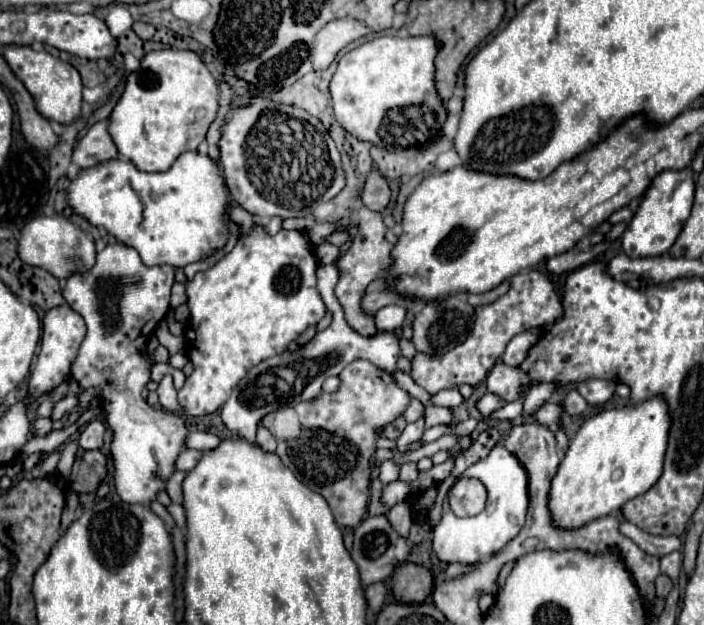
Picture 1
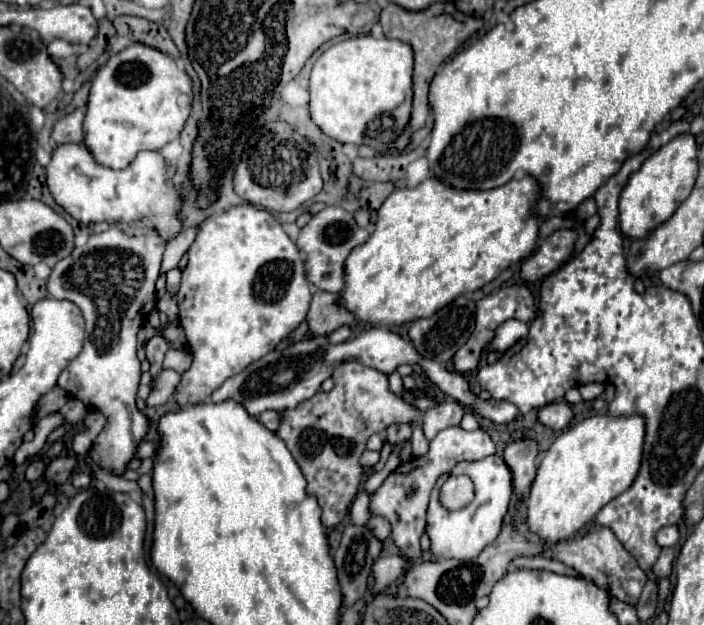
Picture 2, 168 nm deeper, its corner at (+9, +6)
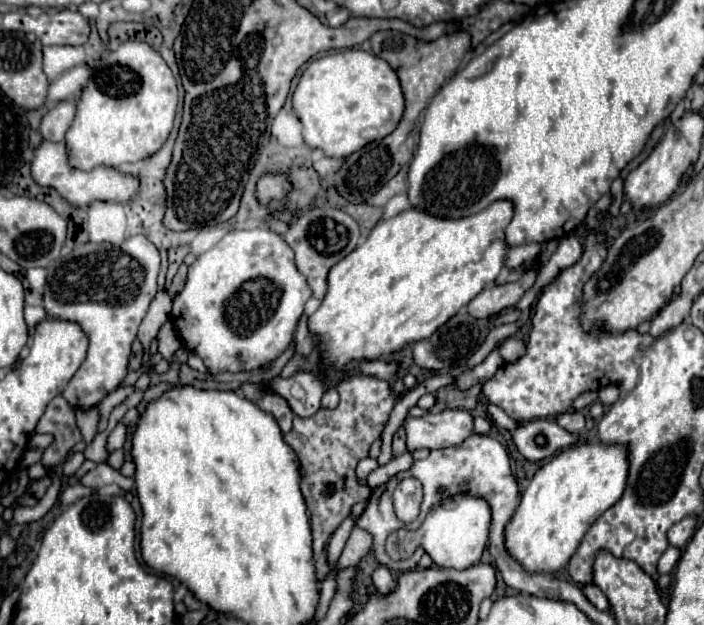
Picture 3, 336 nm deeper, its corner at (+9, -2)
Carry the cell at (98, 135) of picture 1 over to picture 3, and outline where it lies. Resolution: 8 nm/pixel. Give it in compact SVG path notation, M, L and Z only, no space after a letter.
M62 101L58 107L48 111L48 115L42 119L42 125L40 125L44 141L62 143L64 135L68 133L70 125L74 121L74 115L76 115L74 101Z

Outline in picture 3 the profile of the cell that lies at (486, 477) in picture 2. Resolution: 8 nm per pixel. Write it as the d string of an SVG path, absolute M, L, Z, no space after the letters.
M456 493L436 503L428 511L420 529L416 531L400 529L392 533L386 541L386 551L392 559L398 561L398 559L408 559L414 553L414 549L420 545L438 567L466 569L482 559L482 553L488 545L490 527L492 527L492 509L488 501L484 497L470 495L470 493Z

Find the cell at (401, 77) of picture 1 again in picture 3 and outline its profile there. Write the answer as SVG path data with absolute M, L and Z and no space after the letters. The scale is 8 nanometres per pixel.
M346 49L320 57L308 65L294 91L294 111L304 125L304 141L310 147L322 149L328 157L348 157L368 143L384 139L398 127L404 113L404 93L390 63L364 49Z

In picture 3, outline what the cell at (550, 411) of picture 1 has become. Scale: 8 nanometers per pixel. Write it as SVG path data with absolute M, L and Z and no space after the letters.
M566 411L556 417L556 423L566 429L568 433L580 433L584 431L584 415L580 411Z

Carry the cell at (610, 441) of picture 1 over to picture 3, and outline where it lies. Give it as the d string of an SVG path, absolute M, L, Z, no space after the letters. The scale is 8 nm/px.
M594 441L594 443L576 443L570 449L560 451L536 471L528 489L522 493L520 505L506 527L506 549L510 551L510 555L514 555L514 559L518 559L518 563L522 563L522 567L530 567L530 571L558 571L570 561L590 525L606 509L618 503L618 499L626 489L626 479L628 479L626 445L618 443L606 445L602 441Z

